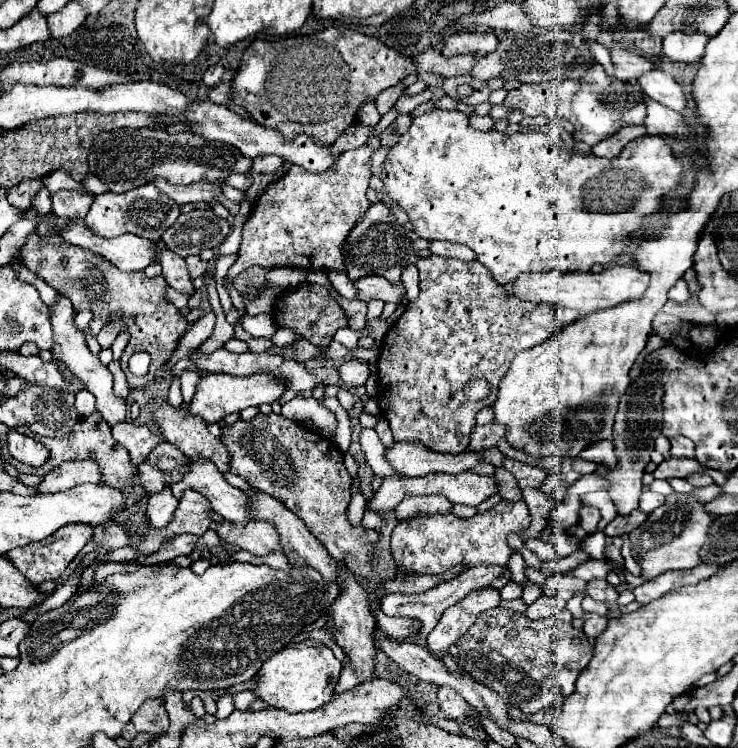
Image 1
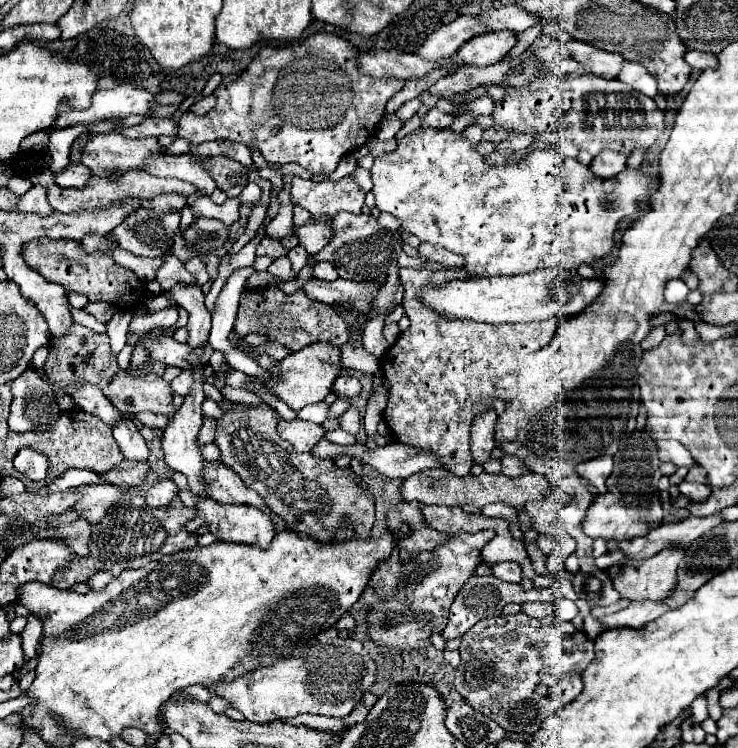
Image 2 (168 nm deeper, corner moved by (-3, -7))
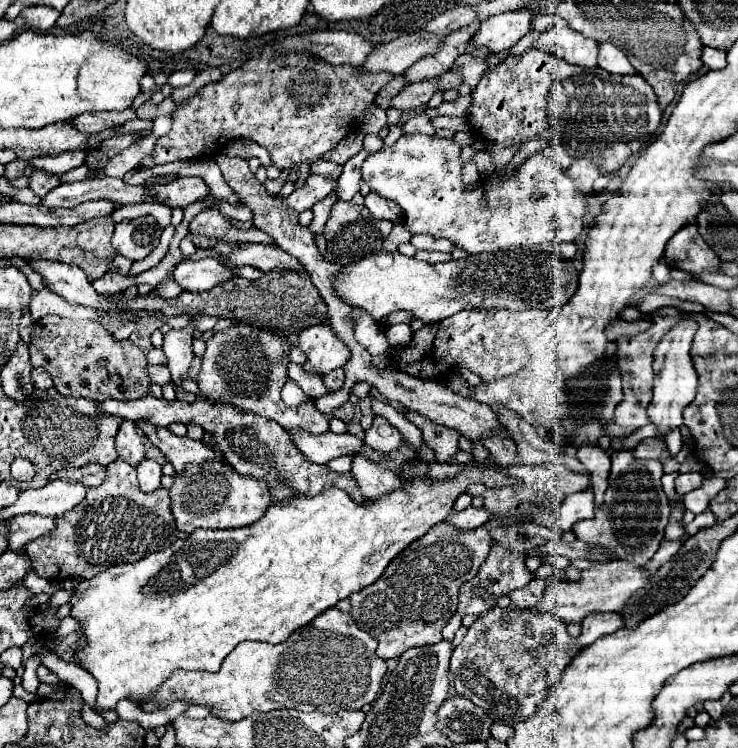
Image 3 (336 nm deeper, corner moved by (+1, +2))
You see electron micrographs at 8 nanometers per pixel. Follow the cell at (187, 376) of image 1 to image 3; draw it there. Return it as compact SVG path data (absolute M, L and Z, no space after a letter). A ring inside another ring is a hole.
M147 365L145 371L147 371L147 375L151 377L151 381L157 383L157 385L165 385L165 383L171 381L171 373L169 373L169 369L163 367L163 365Z

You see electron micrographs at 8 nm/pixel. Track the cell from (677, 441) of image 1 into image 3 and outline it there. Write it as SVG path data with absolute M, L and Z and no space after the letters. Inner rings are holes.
M643 439L633 449L633 457L637 457L637 459L659 459L665 449L667 449L667 445L659 439Z

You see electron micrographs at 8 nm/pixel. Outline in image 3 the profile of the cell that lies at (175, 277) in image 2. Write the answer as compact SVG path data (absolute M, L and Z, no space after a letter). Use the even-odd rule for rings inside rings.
M201 259L201 261L183 261L175 267L173 279L185 291L209 291L215 285L229 281L229 277L237 275L235 269L223 265L219 259Z

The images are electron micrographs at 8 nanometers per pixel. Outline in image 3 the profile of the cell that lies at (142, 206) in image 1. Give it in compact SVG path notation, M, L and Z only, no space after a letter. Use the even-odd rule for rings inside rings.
M151 215L121 221L119 225L115 225L113 247L119 255L131 261L141 261L157 247L161 231L163 227L159 227Z

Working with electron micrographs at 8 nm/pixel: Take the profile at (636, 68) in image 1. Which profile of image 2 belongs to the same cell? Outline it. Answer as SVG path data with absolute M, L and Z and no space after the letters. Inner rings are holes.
M573 38L565 42L565 48L575 60L579 60L587 68L587 72L599 74L603 78L617 78L623 62L627 62L621 54L605 52L605 50L599 50L591 44L585 44Z

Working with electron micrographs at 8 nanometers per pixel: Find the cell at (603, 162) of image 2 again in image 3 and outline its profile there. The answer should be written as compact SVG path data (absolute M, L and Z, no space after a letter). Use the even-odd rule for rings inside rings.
M575 159L567 173L569 173L569 177L573 177L577 181L577 189L581 189L581 193L585 193L585 195L587 195L587 191L593 191L593 183L599 177L597 165L593 165L587 159Z

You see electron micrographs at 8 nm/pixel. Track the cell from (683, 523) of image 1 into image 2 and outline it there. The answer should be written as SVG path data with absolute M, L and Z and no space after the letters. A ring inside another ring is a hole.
M665 548L653 558L629 562L613 586L631 600L665 600L677 588L677 566L687 552L687 548Z

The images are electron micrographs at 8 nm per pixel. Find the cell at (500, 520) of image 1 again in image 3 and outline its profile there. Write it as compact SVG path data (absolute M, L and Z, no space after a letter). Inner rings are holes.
M361 453L353 455L351 475L357 481L357 487L361 489L363 497L367 497L367 499L373 499L373 497L377 499L383 493L389 493L389 491L395 491L401 487L397 473L383 469L381 465L369 461Z

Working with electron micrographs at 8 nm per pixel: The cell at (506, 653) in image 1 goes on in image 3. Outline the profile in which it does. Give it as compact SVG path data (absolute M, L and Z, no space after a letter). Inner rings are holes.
M531 579L529 585L521 589L513 589L509 593L513 605L507 609L493 607L485 615L479 615L451 657L451 677L453 677L453 685L457 693L473 701L477 707L485 709L485 713L493 721L509 725L509 727L513 727L515 723L535 713L541 699L561 679L561 673L565 671L567 663L573 657L573 655L567 655L569 653L567 643L571 643L573 639L567 635L565 625L549 613L533 615L531 611L527 611L529 607L537 605L537 601L543 599L543 587L545 587L543 579Z

